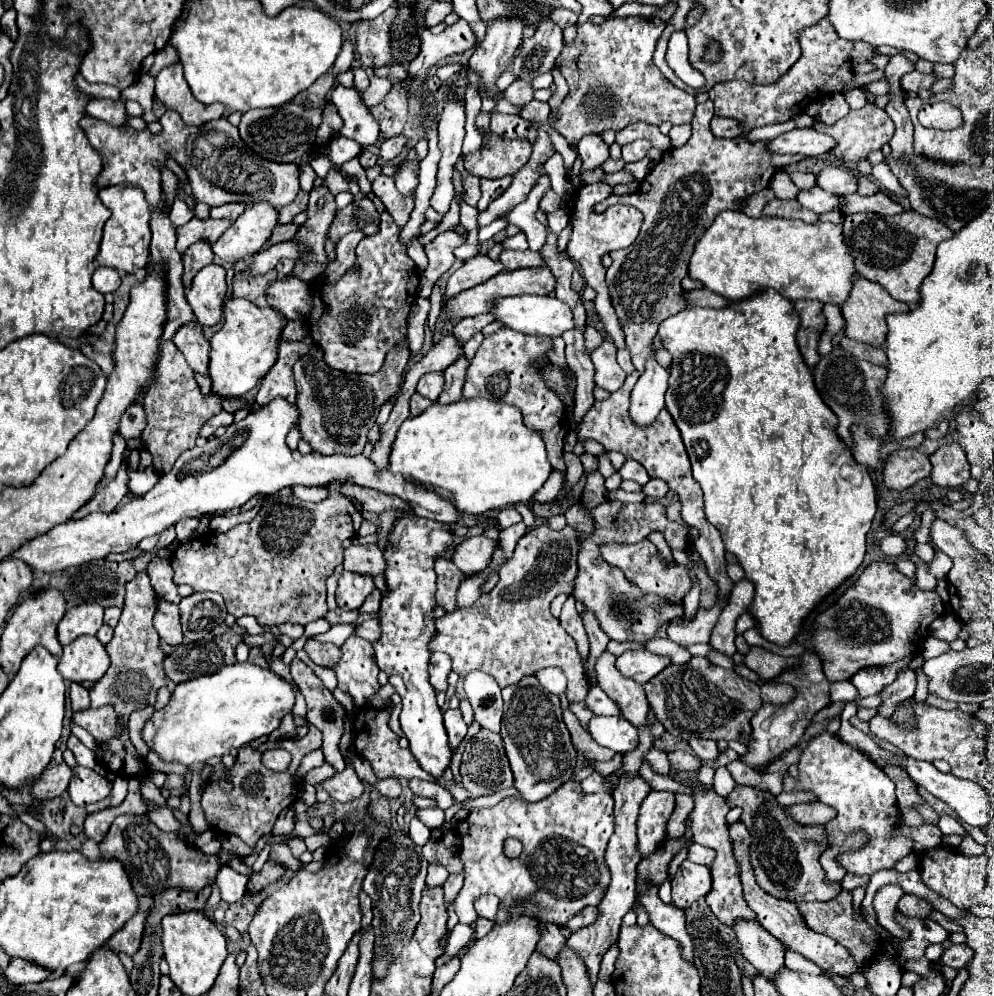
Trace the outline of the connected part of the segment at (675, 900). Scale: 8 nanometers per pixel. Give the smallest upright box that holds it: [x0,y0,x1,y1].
[672,860,712,910]

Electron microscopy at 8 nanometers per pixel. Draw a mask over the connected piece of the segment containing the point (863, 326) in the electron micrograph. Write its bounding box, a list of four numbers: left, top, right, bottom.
[842,276,910,348]

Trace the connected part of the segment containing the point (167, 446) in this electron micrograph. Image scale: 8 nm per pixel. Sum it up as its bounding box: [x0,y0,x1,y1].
[140,340,222,474]

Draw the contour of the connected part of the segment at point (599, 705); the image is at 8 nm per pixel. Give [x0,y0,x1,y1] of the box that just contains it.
[586,686,620,716]

